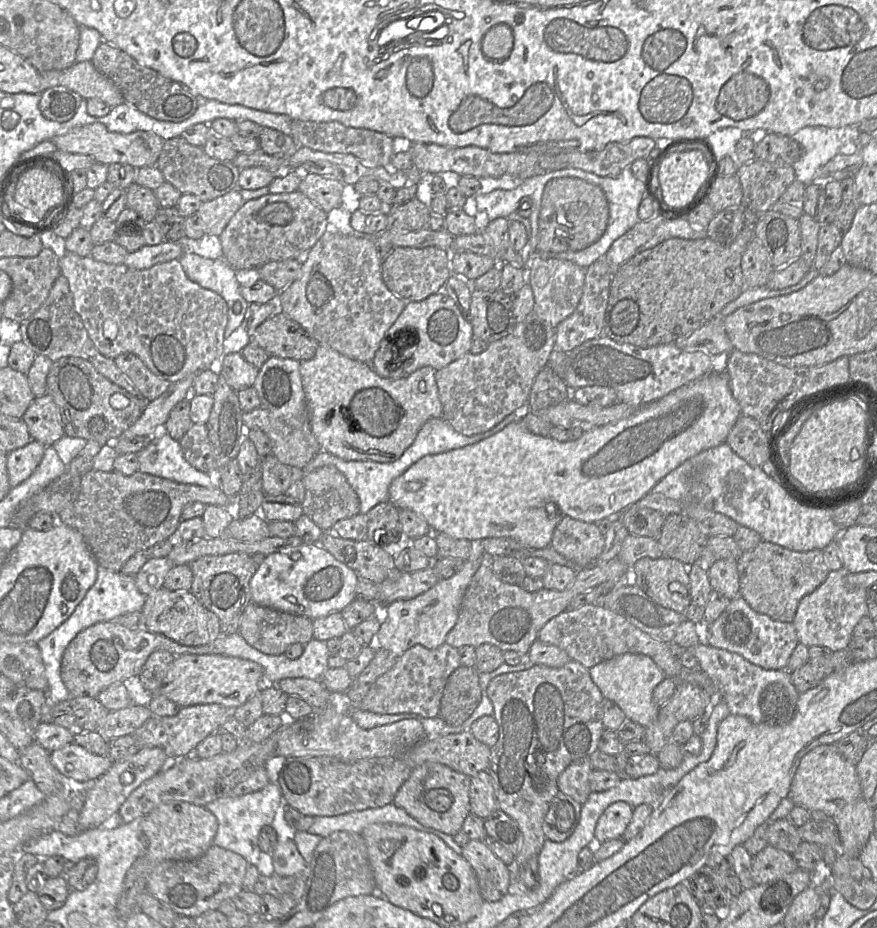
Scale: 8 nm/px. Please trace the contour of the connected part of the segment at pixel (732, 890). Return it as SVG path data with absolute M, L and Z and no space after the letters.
M727 859L722 860L718 865L703 866L681 884L685 884L701 907L710 907L714 910L729 908L743 891L740 879Z

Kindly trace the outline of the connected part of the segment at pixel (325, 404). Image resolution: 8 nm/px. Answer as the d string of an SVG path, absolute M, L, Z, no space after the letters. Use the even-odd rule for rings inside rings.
M318 345L311 359L300 362L300 376L310 428L320 450L344 460L379 463L397 460L413 443L428 420L442 417L435 374L435 369L422 367L404 378L384 378L372 369L370 363L351 359L328 346Z

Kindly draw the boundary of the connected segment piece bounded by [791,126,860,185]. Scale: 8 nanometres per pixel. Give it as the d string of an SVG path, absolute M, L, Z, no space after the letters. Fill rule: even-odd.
M807 126L791 135L803 147L801 157L792 165L795 180L808 185L815 181L816 171L836 155L853 155L860 151L859 134L857 126Z

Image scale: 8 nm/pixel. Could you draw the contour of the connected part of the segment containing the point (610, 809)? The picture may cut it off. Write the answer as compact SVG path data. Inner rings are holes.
M623 801L609 805L597 821L594 843L601 844L621 838L632 819L633 809L631 805Z

